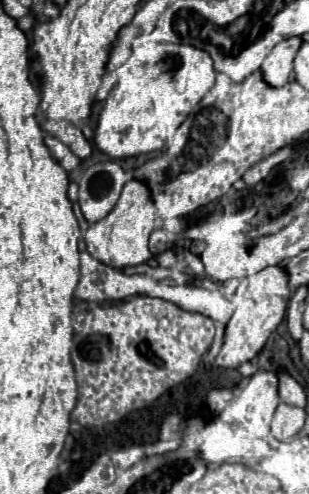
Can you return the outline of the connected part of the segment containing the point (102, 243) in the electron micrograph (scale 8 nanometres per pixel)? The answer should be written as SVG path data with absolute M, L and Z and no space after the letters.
M132 177L124 185L120 199L118 199L116 207L112 209L112 213L106 215L102 221L92 223L86 229L86 235L84 235L86 251L94 259L98 259L110 267L116 267L116 269L146 263L152 257L150 247L148 247L148 239L150 239L152 229L156 227L156 221L158 221L158 215L156 215L150 187L144 181L138 181L136 177Z

